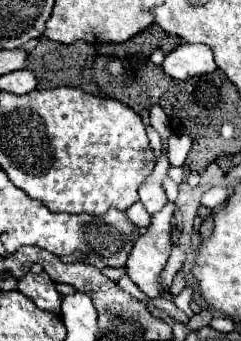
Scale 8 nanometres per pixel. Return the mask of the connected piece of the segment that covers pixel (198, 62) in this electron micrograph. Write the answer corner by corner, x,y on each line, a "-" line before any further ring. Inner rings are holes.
180,44
180,48
172,50
164,64
164,72
174,76
176,80
188,80
192,76
208,74
216,70
216,62
212,50
204,44

